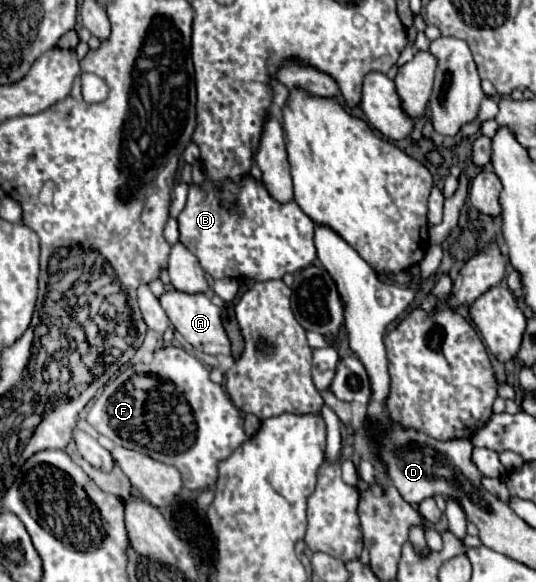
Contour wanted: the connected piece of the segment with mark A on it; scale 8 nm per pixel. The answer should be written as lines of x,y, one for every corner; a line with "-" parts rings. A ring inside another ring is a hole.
169,290
161,296
161,306
167,312
175,330
197,350
205,354
225,354
225,356
231,354
231,348
229,348
231,342
221,324
221,312
205,294
185,294
185,292

